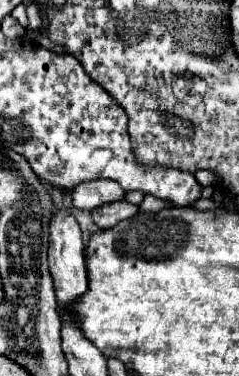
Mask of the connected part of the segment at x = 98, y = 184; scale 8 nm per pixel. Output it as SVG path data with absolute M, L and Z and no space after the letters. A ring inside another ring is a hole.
M111 179L83 181L71 193L73 205L79 211L93 211L93 207L119 201L119 199L123 199L123 195L125 195L125 191L121 189L121 185Z

